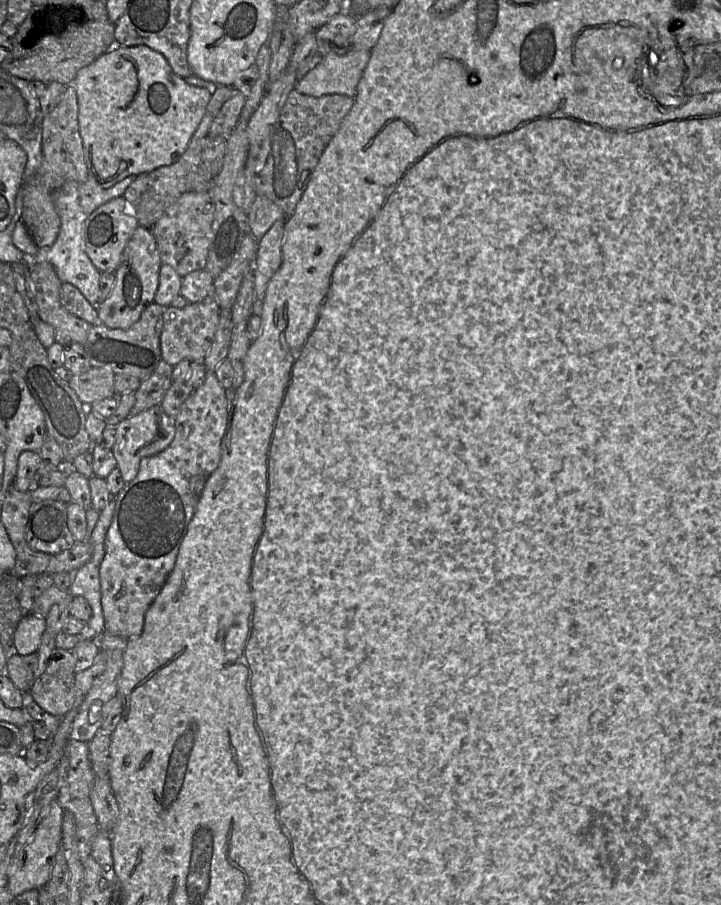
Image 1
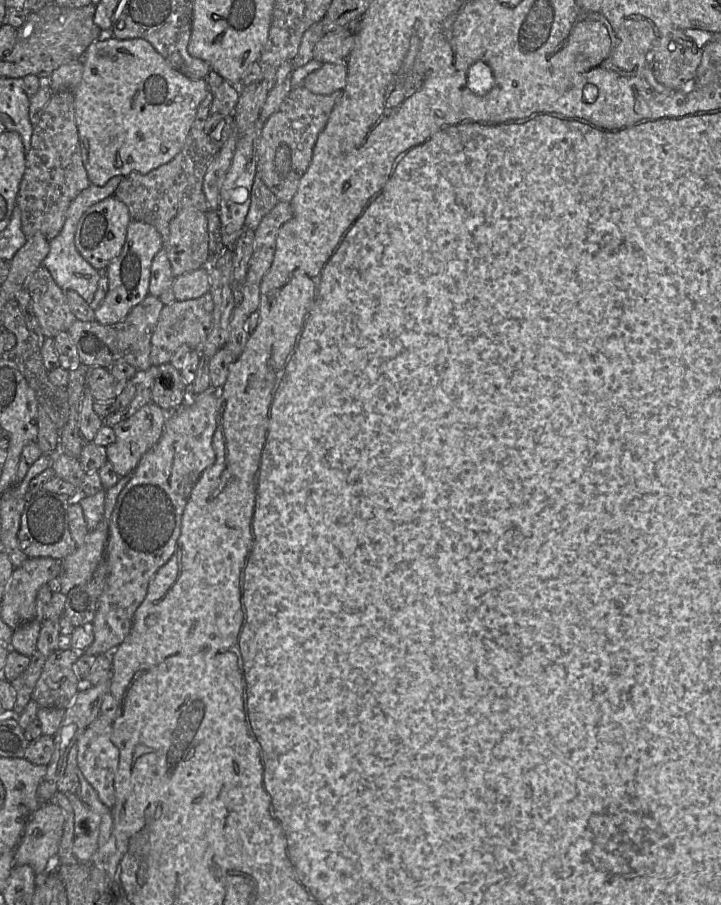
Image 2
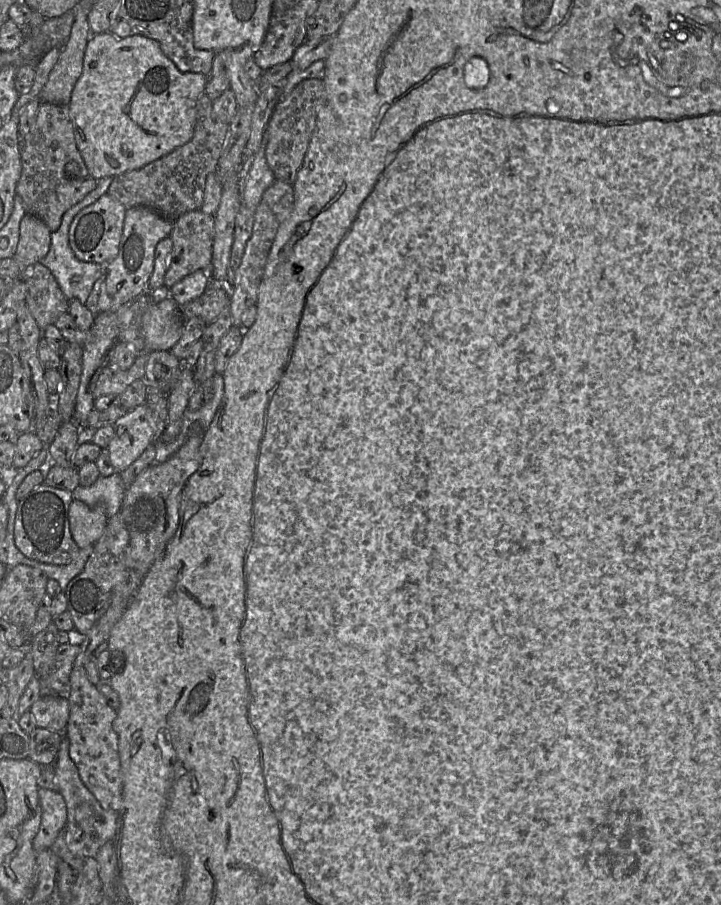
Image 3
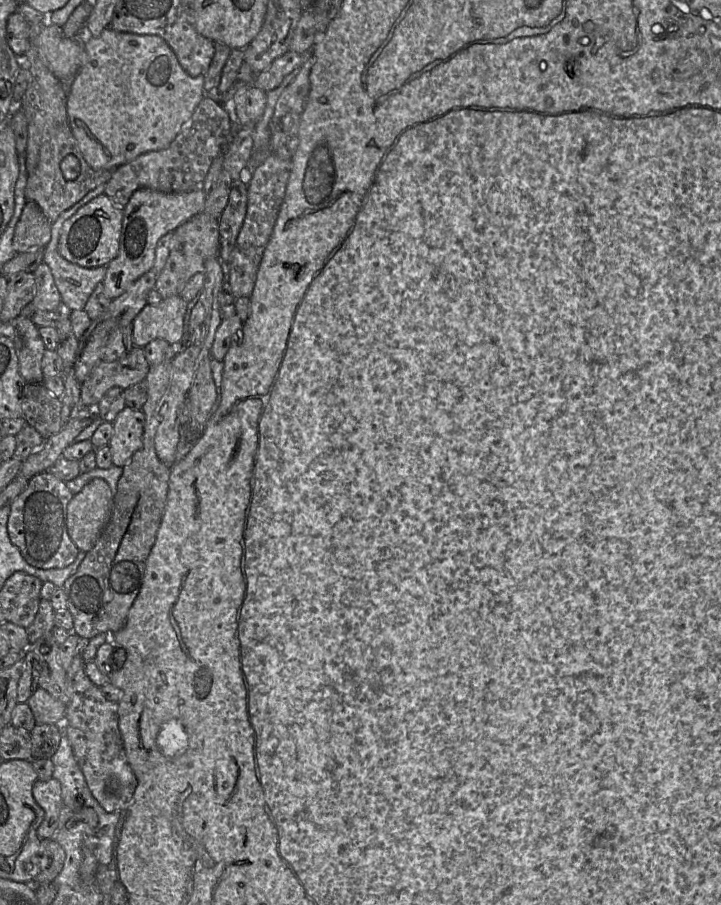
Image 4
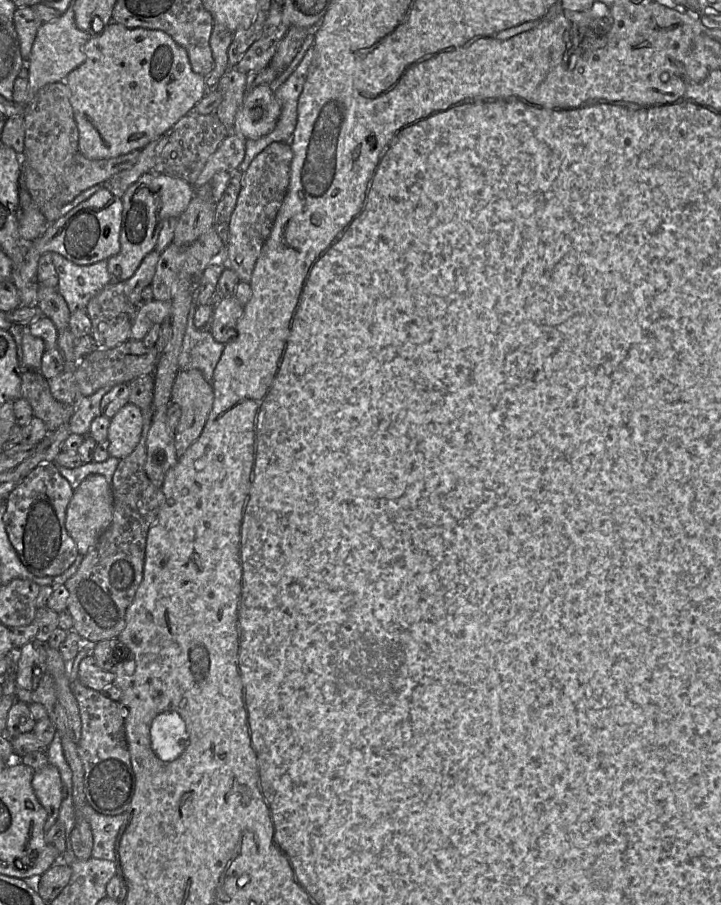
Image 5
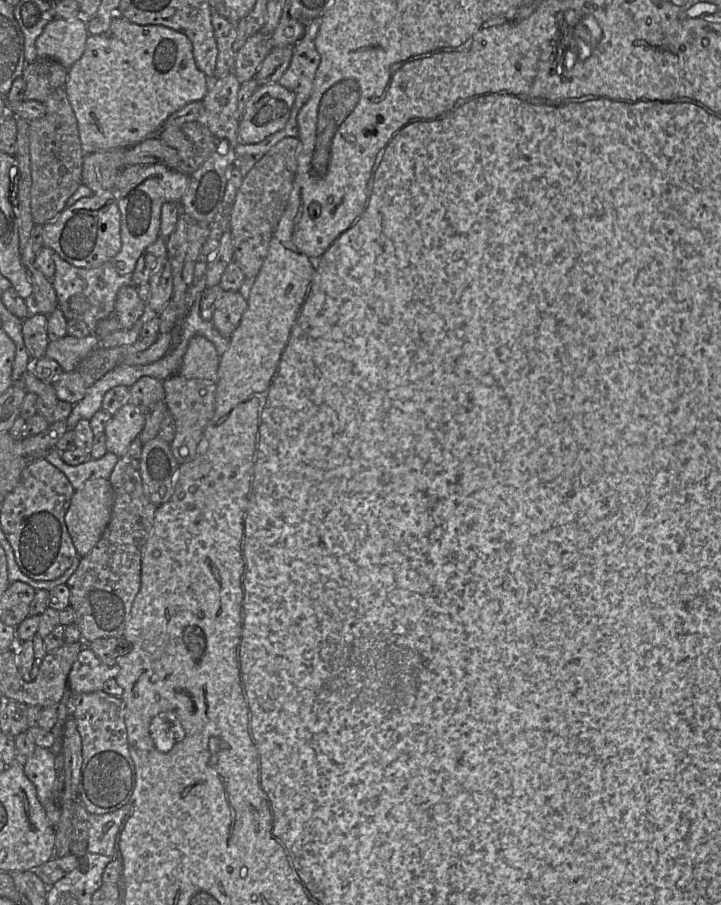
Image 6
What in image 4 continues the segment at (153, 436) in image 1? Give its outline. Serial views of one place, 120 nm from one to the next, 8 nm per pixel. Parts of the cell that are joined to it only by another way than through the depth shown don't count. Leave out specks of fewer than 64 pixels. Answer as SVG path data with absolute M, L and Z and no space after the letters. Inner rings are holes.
M126 406L113 421L114 432L110 439L112 463L124 467L143 447L145 415L142 410Z

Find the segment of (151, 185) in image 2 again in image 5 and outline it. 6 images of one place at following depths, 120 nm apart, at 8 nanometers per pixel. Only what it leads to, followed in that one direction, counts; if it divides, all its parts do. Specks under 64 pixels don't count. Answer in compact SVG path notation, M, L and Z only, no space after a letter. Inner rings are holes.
M190 112L167 132L143 148L138 162L133 167L121 171L106 180L103 183L103 188L122 198L128 188L138 181L142 175L153 172L179 178L193 185L209 158L216 152L231 131L223 125L215 112L208 115Z

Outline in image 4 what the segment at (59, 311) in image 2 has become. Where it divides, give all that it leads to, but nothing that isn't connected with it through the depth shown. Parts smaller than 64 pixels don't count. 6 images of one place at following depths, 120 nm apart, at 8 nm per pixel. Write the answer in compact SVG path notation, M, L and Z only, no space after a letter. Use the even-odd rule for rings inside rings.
M42 262L33 271L36 294L31 301L35 311L58 311L62 307L61 295L54 282L50 267Z

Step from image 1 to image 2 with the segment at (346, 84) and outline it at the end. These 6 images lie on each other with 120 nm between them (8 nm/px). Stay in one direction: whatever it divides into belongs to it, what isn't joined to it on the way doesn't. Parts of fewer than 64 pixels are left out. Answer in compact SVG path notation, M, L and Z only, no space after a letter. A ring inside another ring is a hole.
M323 63L323 65L311 72L303 82L303 85L310 92L318 95L328 95L335 91L342 91L347 82L347 66L346 63Z

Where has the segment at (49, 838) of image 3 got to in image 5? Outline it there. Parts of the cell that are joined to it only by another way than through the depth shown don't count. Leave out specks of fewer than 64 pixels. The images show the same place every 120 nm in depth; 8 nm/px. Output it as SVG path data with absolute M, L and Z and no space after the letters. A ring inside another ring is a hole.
M48 764L33 774L32 787L34 793L47 812L44 825L46 833L57 821L63 798L63 783L56 766Z

